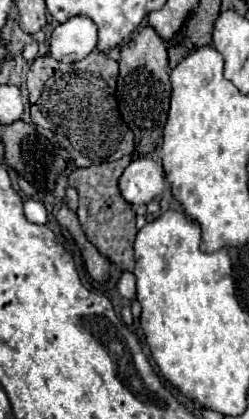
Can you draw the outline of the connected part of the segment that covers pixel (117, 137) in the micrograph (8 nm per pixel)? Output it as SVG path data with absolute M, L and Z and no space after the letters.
M90 52L84 60L64 64L50 54L36 58L28 70L26 86L30 92L30 112L36 126L52 130L60 144L70 152L78 168L118 160L134 152L134 134L120 118L112 94L118 76L118 62L100 52Z

